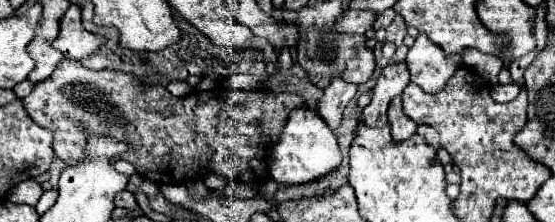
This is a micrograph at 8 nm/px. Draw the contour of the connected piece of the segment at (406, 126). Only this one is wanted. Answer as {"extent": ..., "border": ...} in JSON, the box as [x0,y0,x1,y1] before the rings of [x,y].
{"extent":[389,97,417,141],"border":[[[395,97],[389,105],[389,123],[391,123],[391,135],[395,141],[405,141],[417,131],[417,123],[409,121],[403,113],[403,101],[401,97]]]}

